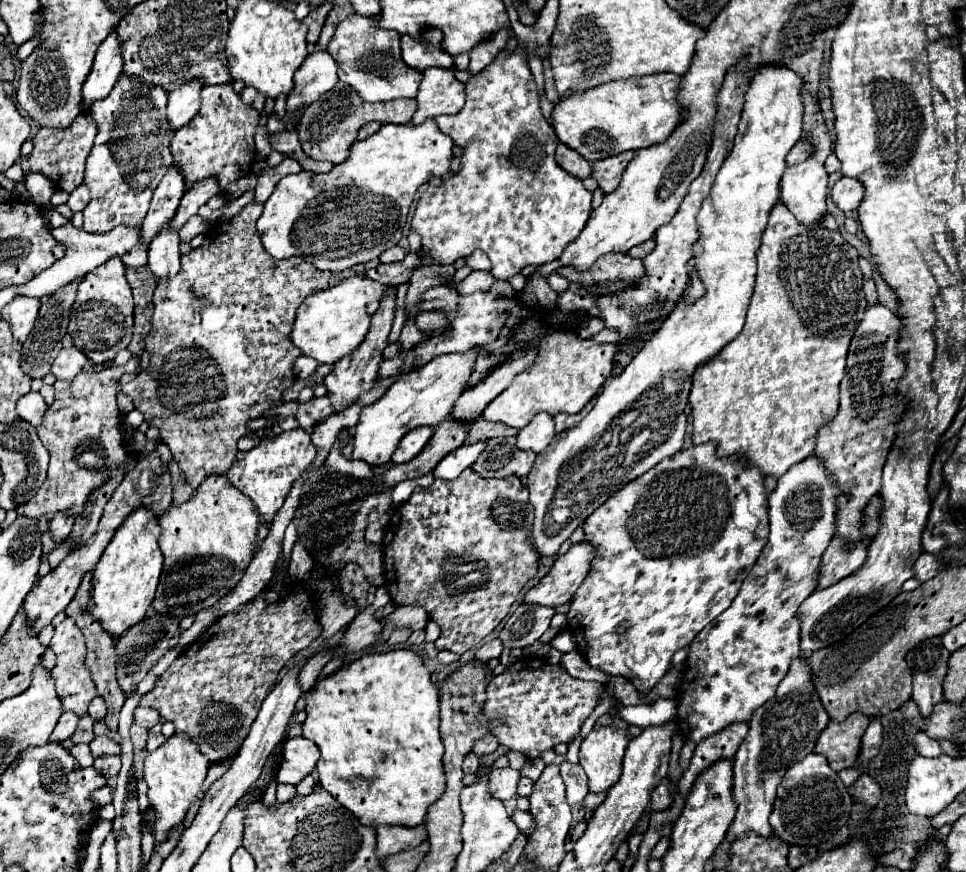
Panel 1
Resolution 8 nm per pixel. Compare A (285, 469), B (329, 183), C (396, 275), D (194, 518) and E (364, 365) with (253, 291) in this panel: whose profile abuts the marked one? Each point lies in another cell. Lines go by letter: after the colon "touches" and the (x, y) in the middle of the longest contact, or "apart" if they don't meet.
A: touches (231, 462)
B: touches (288, 257)
C: apart
D: touches (208, 477)
E: apart

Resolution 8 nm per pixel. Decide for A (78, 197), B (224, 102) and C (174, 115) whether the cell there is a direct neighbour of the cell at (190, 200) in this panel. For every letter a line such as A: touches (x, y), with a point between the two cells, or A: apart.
A: apart
B: touches (206, 179)
C: apart

